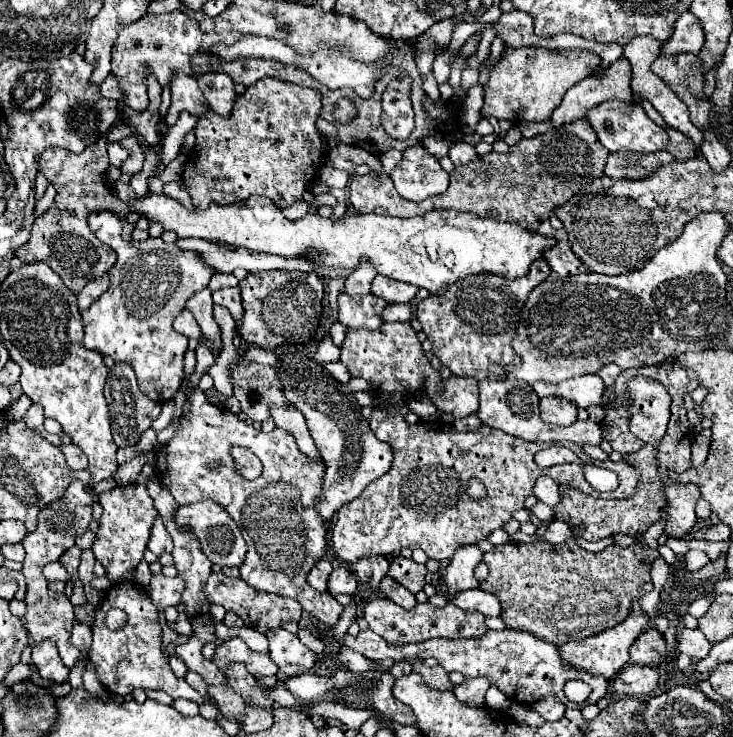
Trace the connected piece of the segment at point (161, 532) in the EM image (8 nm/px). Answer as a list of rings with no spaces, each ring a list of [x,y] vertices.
[[[158,517],[152,525],[152,531],[150,531],[150,541],[148,541],[148,549],[160,557],[162,553],[172,553],[172,539],[170,539],[170,533],[166,531],[162,519]]]

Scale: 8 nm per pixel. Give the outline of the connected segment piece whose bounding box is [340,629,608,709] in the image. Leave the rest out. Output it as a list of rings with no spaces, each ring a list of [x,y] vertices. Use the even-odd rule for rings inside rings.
[[[366,629],[366,631],[360,631],[354,637],[350,633],[342,635],[340,645],[350,647],[350,649],[358,651],[360,655],[364,655],[368,659],[374,659],[374,661],[382,661],[382,659],[416,661],[416,657],[418,659],[434,657],[438,661],[438,665],[442,669],[446,669],[448,673],[458,671],[466,679],[490,677],[494,681],[494,685],[508,699],[512,699],[520,705],[532,705],[534,701],[542,699],[542,695],[556,693],[558,699],[566,707],[582,709],[590,703],[598,703],[608,691],[608,681],[606,679],[598,679],[598,677],[592,677],[592,675],[582,675],[582,671],[566,671],[566,667],[562,667],[562,661],[558,659],[558,647],[556,645],[544,643],[544,641],[536,639],[534,635],[530,635],[530,633],[516,631],[516,629],[488,631],[482,639],[430,639],[430,641],[408,643],[408,645],[392,645],[392,643],[384,641],[380,635],[374,635],[374,631]],[[569,679],[580,679],[580,681],[584,681],[592,687],[592,693],[586,701],[574,703],[564,695],[564,683]]]

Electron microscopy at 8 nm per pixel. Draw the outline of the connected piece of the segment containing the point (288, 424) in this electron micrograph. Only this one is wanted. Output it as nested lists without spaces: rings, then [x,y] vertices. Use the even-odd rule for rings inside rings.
[[[272,405],[270,407],[270,417],[274,419],[276,427],[286,429],[286,431],[290,431],[296,437],[298,447],[302,447],[302,451],[306,455],[314,455],[316,459],[320,459],[320,455],[318,455],[318,451],[314,447],[314,441],[310,439],[306,421],[302,419],[302,413],[294,405],[290,405],[290,407],[276,407],[276,405]]]

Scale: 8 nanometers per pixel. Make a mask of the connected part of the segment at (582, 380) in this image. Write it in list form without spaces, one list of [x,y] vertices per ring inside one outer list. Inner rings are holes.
[[[598,375],[572,377],[562,383],[556,383],[556,385],[536,381],[532,387],[540,399],[550,397],[550,395],[558,395],[558,397],[566,397],[566,399],[574,401],[578,407],[584,407],[584,409],[590,405],[602,405],[604,383],[602,383],[602,379],[598,379]]]

